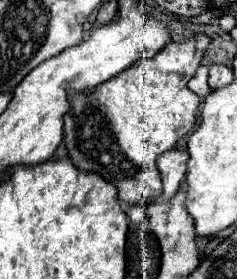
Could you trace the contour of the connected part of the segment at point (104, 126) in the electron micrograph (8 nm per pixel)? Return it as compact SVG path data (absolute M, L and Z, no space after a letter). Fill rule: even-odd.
M204 34L184 42L170 42L154 58L138 62L112 80L100 84L92 96L72 94L72 110L64 116L64 144L74 166L84 172L96 172L104 180L112 182L118 188L120 202L138 204L142 208L152 204L162 190L156 158L162 152L174 148L176 142L186 136L198 120L198 106L202 100L192 90L188 90L186 84L198 70L208 44L210 38Z

